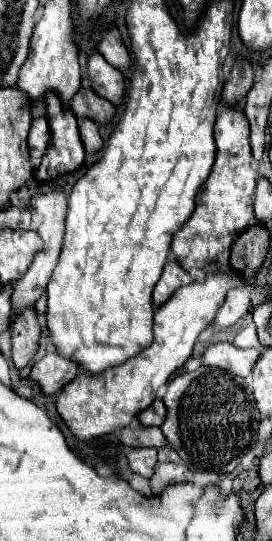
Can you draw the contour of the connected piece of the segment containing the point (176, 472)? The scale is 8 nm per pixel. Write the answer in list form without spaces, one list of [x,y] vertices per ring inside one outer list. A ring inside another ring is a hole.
[[[157,462],[155,464],[155,474],[151,476],[151,490],[153,494],[159,494],[167,484],[173,482],[191,482],[193,474],[187,466],[175,464],[175,462]]]

